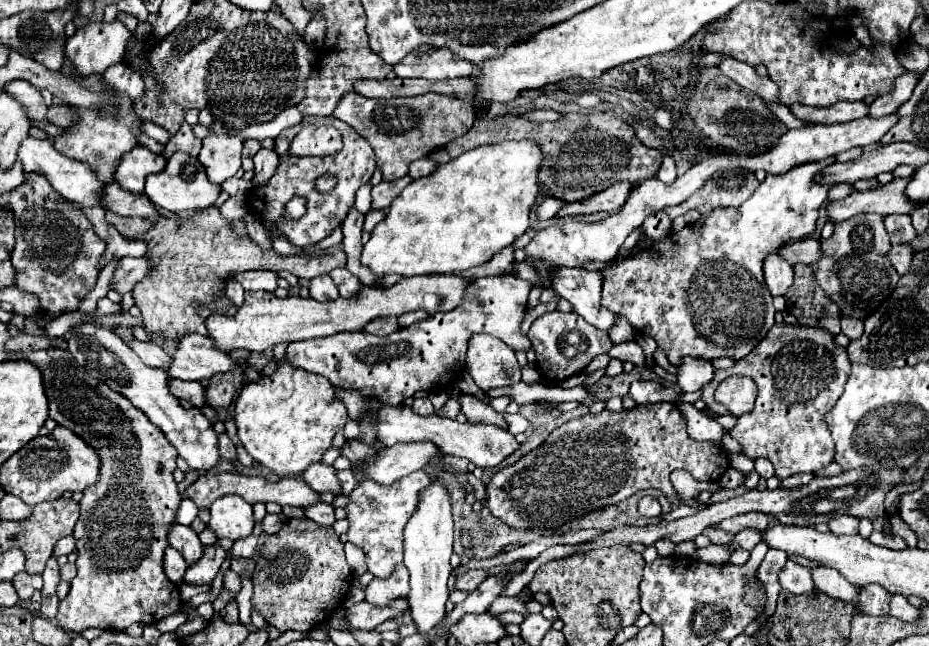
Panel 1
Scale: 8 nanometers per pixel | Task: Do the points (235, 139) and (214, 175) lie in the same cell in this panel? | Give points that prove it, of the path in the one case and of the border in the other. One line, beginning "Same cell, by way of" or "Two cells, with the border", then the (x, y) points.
Same cell, by way of (222, 157)

